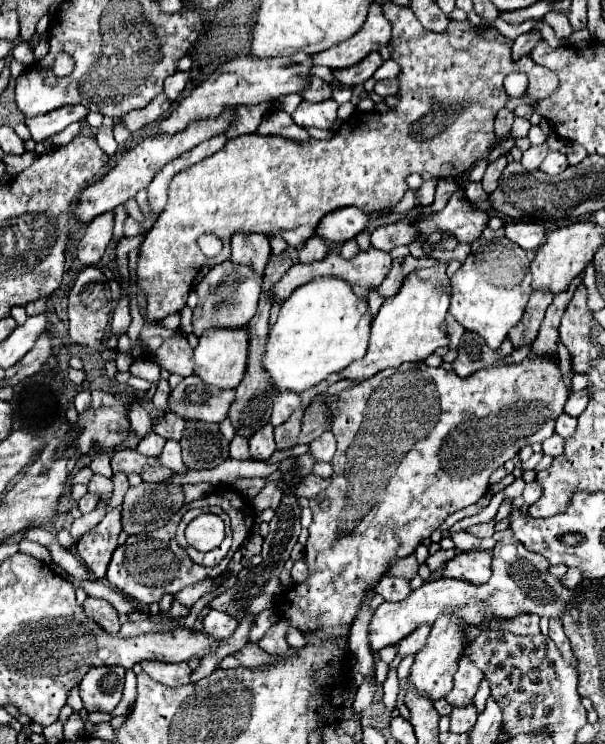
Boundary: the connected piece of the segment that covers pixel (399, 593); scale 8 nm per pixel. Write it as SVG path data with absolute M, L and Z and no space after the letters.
M382 577L378 585L374 587L378 595L382 595L386 601L402 601L410 595L410 585L406 579L396 579L396 577Z

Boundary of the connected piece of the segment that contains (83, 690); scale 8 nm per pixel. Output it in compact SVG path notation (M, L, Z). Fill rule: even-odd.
M102 665L90 669L80 683L80 697L88 711L112 713L122 699L124 667Z

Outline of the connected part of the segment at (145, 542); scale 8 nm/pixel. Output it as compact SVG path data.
M182 507L164 527L156 529L154 533L130 535L128 541L114 551L114 557L112 557L112 561L108 565L108 573L106 573L108 583L112 587L116 587L118 591L122 591L126 597L130 597L142 605L150 605L150 603L158 603L162 599L162 595L166 595L166 593L176 595L184 587L206 581L208 577L216 577L216 575L210 575L210 569L194 565L188 559L188 555L184 553L184 549L180 549L178 543L174 541L174 533L176 533L176 527L178 527L184 511L186 509Z

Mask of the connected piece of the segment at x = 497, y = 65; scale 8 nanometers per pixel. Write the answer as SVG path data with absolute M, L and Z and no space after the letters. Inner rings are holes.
M386 3L382 5L384 7L384 13L386 17L392 21L392 41L390 41L390 47L394 49L392 53L392 59L396 63L400 63L402 71L400 71L400 91L398 91L398 97L400 97L400 103L390 109L388 113L380 115L380 113L360 113L356 111L350 119L346 119L342 123L342 129L338 129L338 133L332 137L332 139L326 139L326 141L318 141L318 139L310 139L306 145L298 145L296 141L286 141L284 137L274 137L274 135L268 135L268 137L262 137L258 133L248 133L248 135L240 135L240 137L234 137L230 139L220 151L216 151L214 155L206 157L204 161L196 163L196 165L190 165L186 167L184 171L176 173L174 179L170 181L168 185L168 203L164 207L164 211L160 213L160 217L156 219L154 227L146 233L146 239L140 247L140 257L138 257L138 287L144 291L146 295L146 317L144 321L148 323L156 323L156 321L162 321L164 317L168 315L174 315L174 313L180 313L184 307L186 307L186 299L188 299L188 293L190 293L190 287L192 287L192 279L198 275L198 271L202 271L204 267L212 269L216 265L220 265L222 261L226 261L230 257L230 237L238 231L244 231L244 233L262 233L262 235L268 235L268 237L274 237L274 235L280 235L290 247L300 247L304 245L314 233L316 233L316 227L320 223L320 219L340 207L348 207L348 205L356 205L360 209L366 209L366 211L374 211L374 209L380 209L380 207L394 207L396 203L400 203L400 199L404 197L404 193L408 191L408 183L406 183L406 177L410 173L420 173L422 179L430 179L430 177L454 177L454 175L464 175L472 165L474 161L486 157L488 149L492 147L492 143L496 141L496 135L494 135L494 117L496 113L508 103L510 95L504 91L504 77L510 75L512 71L514 73L526 73L528 75L528 89L526 89L526 97L534 97L534 99L542 99L542 97L548 97L556 87L558 87L558 77L556 73L552 73L550 69L546 67L540 67L536 65L528 55L520 57L520 59L514 59L512 57L512 41L506 39L502 33L498 33L496 29L490 29L490 31L484 31L480 27L474 27L470 21L450 21L448 25L448 31L446 33L432 33L432 31L426 31L420 21L414 17L412 9L408 7L398 7L394 3ZM204 233L214 233L216 237L220 237L224 241L224 249L218 257L214 259L208 259L204 257L204 253L198 249L196 245L196 239Z

